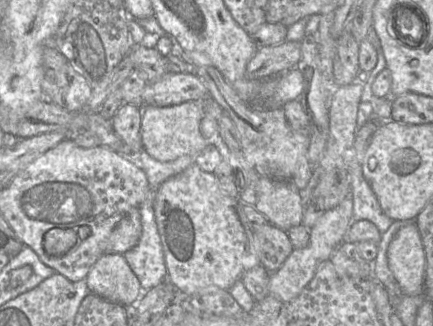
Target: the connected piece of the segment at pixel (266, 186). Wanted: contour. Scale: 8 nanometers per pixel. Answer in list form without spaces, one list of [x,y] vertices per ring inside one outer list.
[[[261,177],[254,207],[268,223],[287,232],[302,224],[303,206],[299,191],[290,181],[272,181]]]

